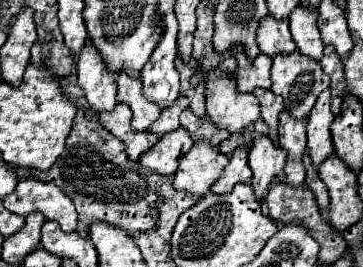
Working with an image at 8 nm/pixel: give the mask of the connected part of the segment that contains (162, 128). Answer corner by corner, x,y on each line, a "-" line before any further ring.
179,95
179,101
175,101
175,105
171,105
171,109
163,109
159,115
159,121
155,121
155,125
151,125
151,133
163,135
169,131
175,131
179,127
179,115
183,109
187,109
189,99
185,95

